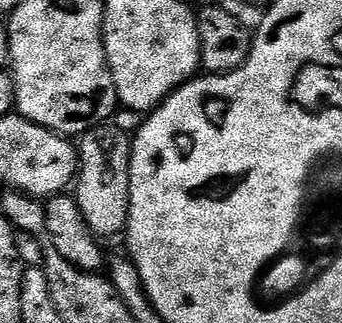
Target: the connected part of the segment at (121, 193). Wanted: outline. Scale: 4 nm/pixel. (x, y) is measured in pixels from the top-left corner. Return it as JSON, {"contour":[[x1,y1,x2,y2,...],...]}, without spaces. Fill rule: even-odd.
{"contour":[[105,123,83,134,78,141,77,178,74,196,87,226,98,239,120,236,129,221,131,136]]}

